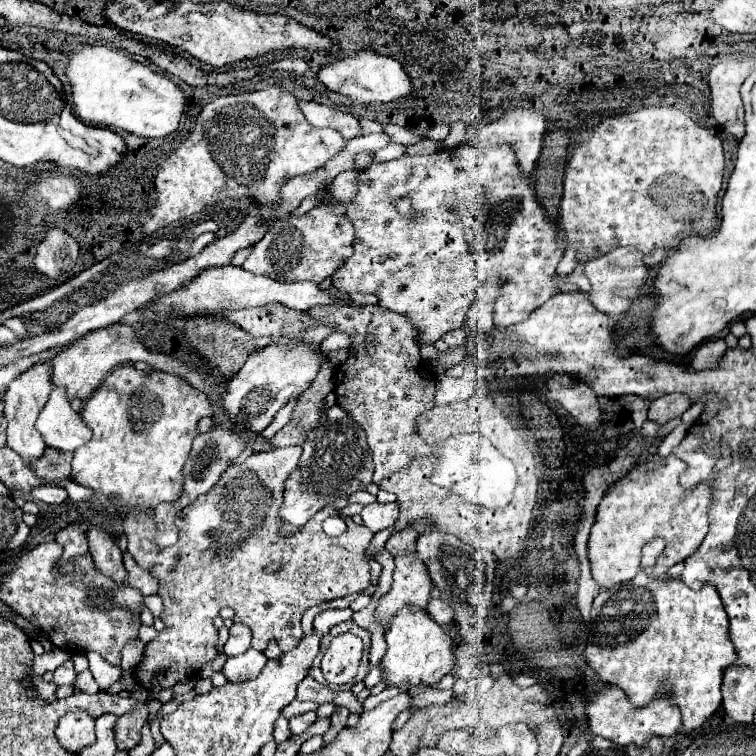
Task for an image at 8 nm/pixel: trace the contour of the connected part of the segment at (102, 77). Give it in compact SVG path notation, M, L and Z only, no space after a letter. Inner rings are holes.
M78 44L78 48L68 48L66 54L66 76L72 86L72 104L74 114L86 124L104 124L106 128L122 128L126 132L146 136L146 138L162 138L178 128L182 110L184 110L184 94L182 90L162 72L154 72L148 64L136 62L118 62L118 52L126 54L108 44Z

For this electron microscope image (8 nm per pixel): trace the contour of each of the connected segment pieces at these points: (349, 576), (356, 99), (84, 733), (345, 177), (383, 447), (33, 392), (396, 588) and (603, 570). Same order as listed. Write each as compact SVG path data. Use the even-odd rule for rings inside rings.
M288 446L268 452L256 452L244 462L230 466L218 480L216 488L212 488L212 492L206 492L204 496L196 498L190 506L182 508L182 512L176 514L180 538L174 546L158 548L154 544L154 536L158 532L154 510L132 510L124 516L122 526L128 536L128 552L134 556L140 568L148 570L160 582L158 596L164 600L162 620L166 628L158 634L158 638L146 644L144 658L136 666L136 680L142 686L148 688L152 682L160 688L172 688L176 682L200 672L206 662L214 660L218 654L218 628L214 626L214 620L218 618L222 606L230 606L242 620L242 624L252 630L252 648L262 652L272 640L276 640L282 652L288 652L288 648L294 648L296 640L300 640L300 636L304 634L300 620L310 606L320 604L320 600L342 598L346 594L360 592L370 586L370 570L364 558L364 550L374 538L374 532L364 526L356 526L350 518L344 518L332 506L326 506L316 512L314 518L308 520L308 524L292 536L282 536L278 532L282 526L280 506L284 502L284 482L298 468L300 456L302 446ZM332 516L344 518L344 534L328 536L324 532L322 524L326 518ZM268 564L280 564L280 570L268 572Z
M370 48L358 50L346 58L332 60L318 70L318 80L332 92L340 92L348 96L354 104L368 104L368 102L392 102L396 98L408 96L412 92L412 84L408 74L402 70L400 62L388 56L382 56Z
M84 712L66 714L64 718L60 718L60 722L56 726L56 738L70 752L78 752L78 750L94 744L94 740L96 740L94 718Z
M352 169L340 173L330 184L330 193L327 198L330 201L350 202L354 199L355 191L357 191L356 183L359 171Z
M351 304L329 305L312 308L308 314L317 322L330 322L336 326L336 330L342 330L354 336L354 344L350 348L352 354L346 360L346 367L341 367L336 372L334 392L336 392L336 402L352 418L356 418L356 422L366 430L366 438L372 450L372 460L374 460L372 482L380 484L382 480L390 478L392 474L406 470L414 458L426 454L424 440L416 432L416 418L436 406L434 404L436 378L430 378L428 366L422 362L420 330L406 316L388 312L379 305L366 305L364 308L354 308Z
M38 362L34 364L30 370L26 370L24 374L20 374L18 378L14 378L14 382L8 386L6 394L4 394L4 416L8 418L8 440L6 440L6 446L16 450L26 464L30 464L32 458L40 458L44 454L44 440L40 436L40 432L36 430L36 418L40 414L40 410L44 408L50 392L54 388L54 382L52 382L52 368L50 368L50 362Z
M406 552L396 556L396 570L394 570L394 582L390 592L380 600L376 620L388 628L392 616L404 606L404 604L416 604L416 608L426 608L430 602L430 594L434 590L434 582L430 578L430 572L420 560L418 552Z
M674 454L666 456L666 458L650 458L648 464L640 464L636 468L632 468L624 478L616 480L604 494L598 512L596 512L596 522L592 526L590 532L590 540L588 540L588 558L590 558L590 566L592 566L592 576L598 582L598 586L602 590L612 588L616 584L624 584L628 580L632 580L638 572L638 562L640 562L640 548L650 542L652 538L666 538L666 554L662 554L658 558L658 566L656 566L656 574L654 576L662 576L670 567L686 560L688 556L692 556L694 550L700 546L700 542L704 540L704 536L708 534L708 510L712 506L712 484L696 484L692 490L686 490L684 486L680 486L680 474L686 470L688 466L684 464L684 460L676 458Z

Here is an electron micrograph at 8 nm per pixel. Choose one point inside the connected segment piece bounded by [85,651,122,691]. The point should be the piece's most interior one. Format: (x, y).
(105, 674)

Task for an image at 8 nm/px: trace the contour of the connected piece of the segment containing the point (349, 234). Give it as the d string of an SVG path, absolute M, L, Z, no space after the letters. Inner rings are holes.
M330 205L316 207L316 212L306 212L304 216L294 216L292 212L286 212L284 218L274 218L266 224L266 234L256 244L252 244L252 252L242 264L242 268L248 272L282 282L322 282L324 278L330 278L340 268L340 264L348 260L348 256L352 256L354 224L344 212L332 212ZM292 264L296 264L296 274L290 272Z

